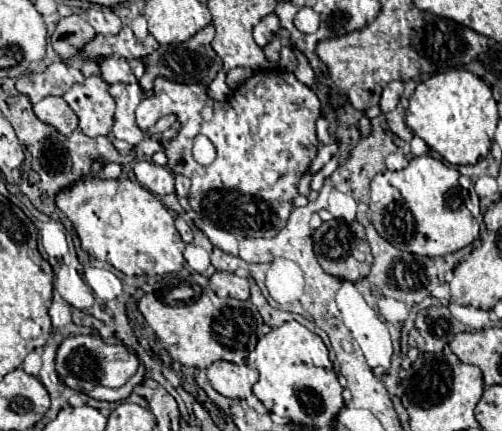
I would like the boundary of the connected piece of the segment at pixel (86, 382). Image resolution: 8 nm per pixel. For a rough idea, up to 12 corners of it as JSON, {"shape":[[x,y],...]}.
{"shape":[[67,337],[57,373],[67,387],[119,403],[145,367],[117,337]]}

